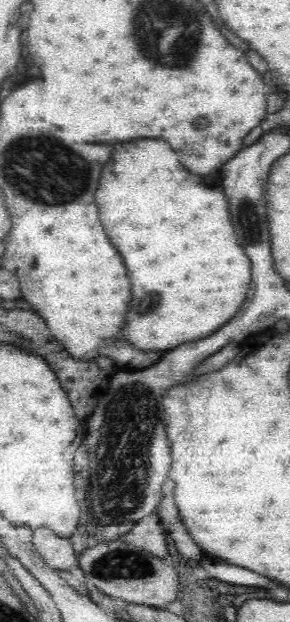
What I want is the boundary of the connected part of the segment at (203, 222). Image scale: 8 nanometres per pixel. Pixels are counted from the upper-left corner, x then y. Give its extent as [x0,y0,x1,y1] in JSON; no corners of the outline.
[95,140,251,352]

